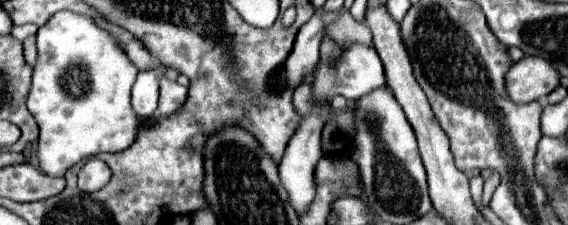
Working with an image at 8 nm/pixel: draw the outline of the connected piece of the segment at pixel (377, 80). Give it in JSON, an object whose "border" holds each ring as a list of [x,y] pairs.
{"border":[[[350,43],[350,45],[342,47],[342,55],[332,65],[326,65],[320,61],[316,67],[316,73],[314,73],[314,81],[312,81],[312,89],[316,89],[316,97],[344,95],[348,101],[358,99],[382,85],[386,85],[382,61],[374,47],[362,45],[362,43]]]}

